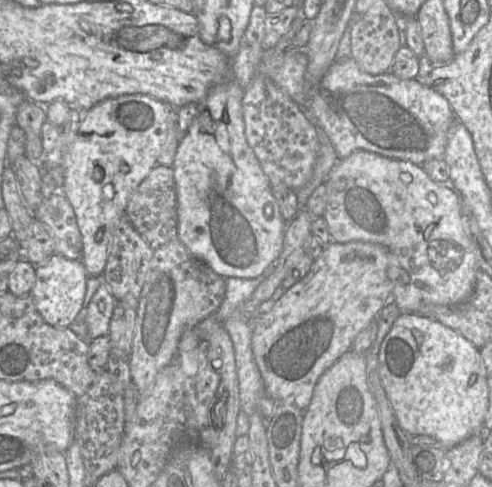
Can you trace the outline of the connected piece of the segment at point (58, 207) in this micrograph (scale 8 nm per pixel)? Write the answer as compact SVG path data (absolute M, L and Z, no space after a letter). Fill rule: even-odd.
M63 193L43 198L34 218L46 224L54 238L54 254L71 260L82 260L82 236L74 209Z

